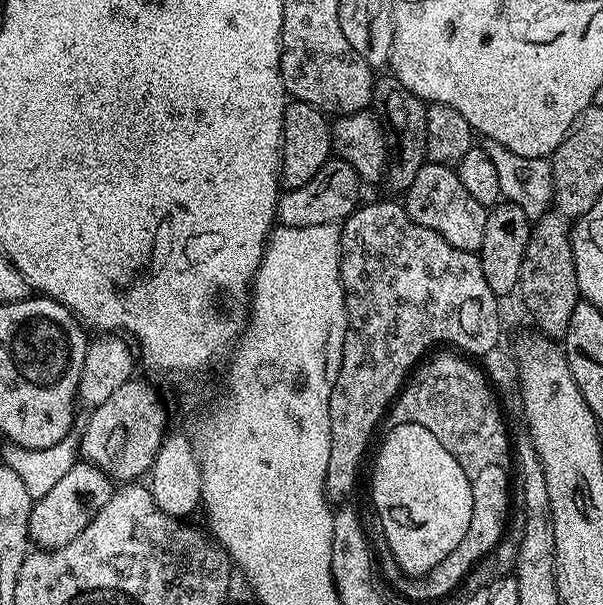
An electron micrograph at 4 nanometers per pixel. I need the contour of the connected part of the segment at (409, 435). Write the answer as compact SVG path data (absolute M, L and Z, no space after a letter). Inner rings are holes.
M398 425L385 435L372 467L372 503L380 514L378 526L383 529L388 548L398 561L401 572L408 577L423 577L430 574L440 561L450 557L450 553L458 549L458 541L466 537L466 529L470 529L471 523L472 480L443 447L442 441L422 425Z

